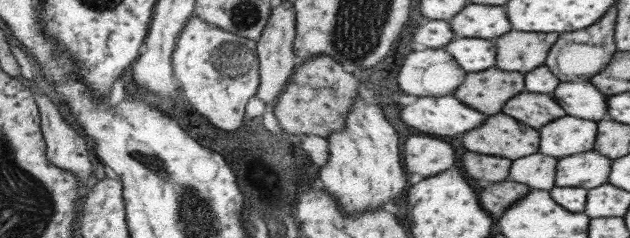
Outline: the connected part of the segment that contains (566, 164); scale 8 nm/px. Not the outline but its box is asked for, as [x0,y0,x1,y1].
[554,150,611,189]

